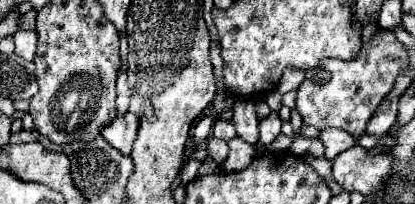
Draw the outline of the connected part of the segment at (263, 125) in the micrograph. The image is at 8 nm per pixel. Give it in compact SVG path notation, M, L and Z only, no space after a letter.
M271 111L271 115L263 121L259 121L259 131L261 131L261 143L269 145L281 135L281 119L277 111Z

